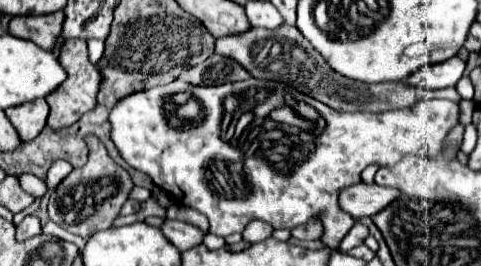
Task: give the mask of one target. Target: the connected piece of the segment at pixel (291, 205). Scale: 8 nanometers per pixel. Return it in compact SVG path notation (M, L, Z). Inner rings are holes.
M256 78L222 86L186 86L182 80L174 80L166 86L130 94L130 98L118 102L110 112L112 140L122 158L132 168L148 174L156 186L170 192L180 204L206 214L212 234L228 236L242 232L250 220L264 220L274 228L292 230L312 216L322 216L324 234L320 240L334 250L356 222L338 208L338 192L356 184L362 170L372 162L392 166L406 154L436 154L442 148L442 138L458 124L458 118L460 106L456 102L434 98L420 100L406 110L338 114L338 110L294 88ZM252 88L284 88L298 98L298 126L284 126L280 122L266 126L254 114L252 118L242 118L242 114L222 118L226 98L234 94L242 96ZM178 92L192 92L202 102L206 116L196 128L176 130L168 124L164 104L166 98ZM302 108L316 110L318 114L304 116Z

